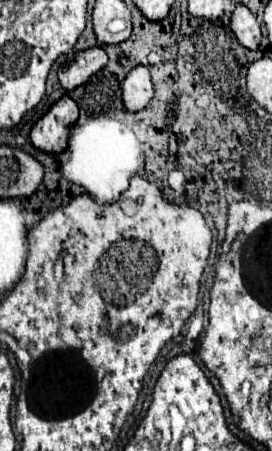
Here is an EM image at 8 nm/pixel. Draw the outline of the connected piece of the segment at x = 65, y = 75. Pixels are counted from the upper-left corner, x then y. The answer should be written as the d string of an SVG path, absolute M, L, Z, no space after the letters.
M93 47L93 49L85 49L85 51L79 51L75 55L75 61L61 69L57 75L59 75L59 83L63 89L71 91L71 89L77 89L79 85L83 85L89 77L93 77L97 71L105 69L109 63L109 57L105 53L103 47Z

